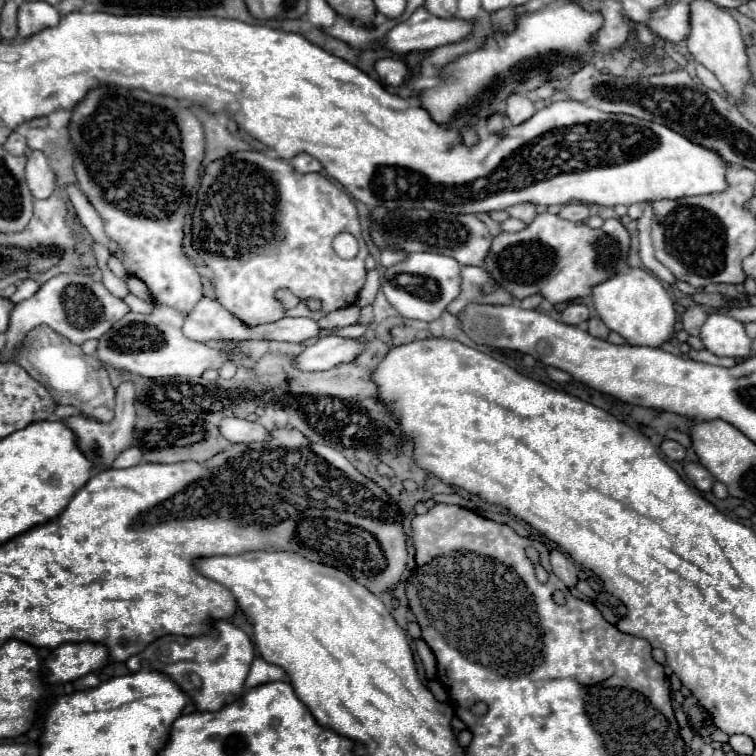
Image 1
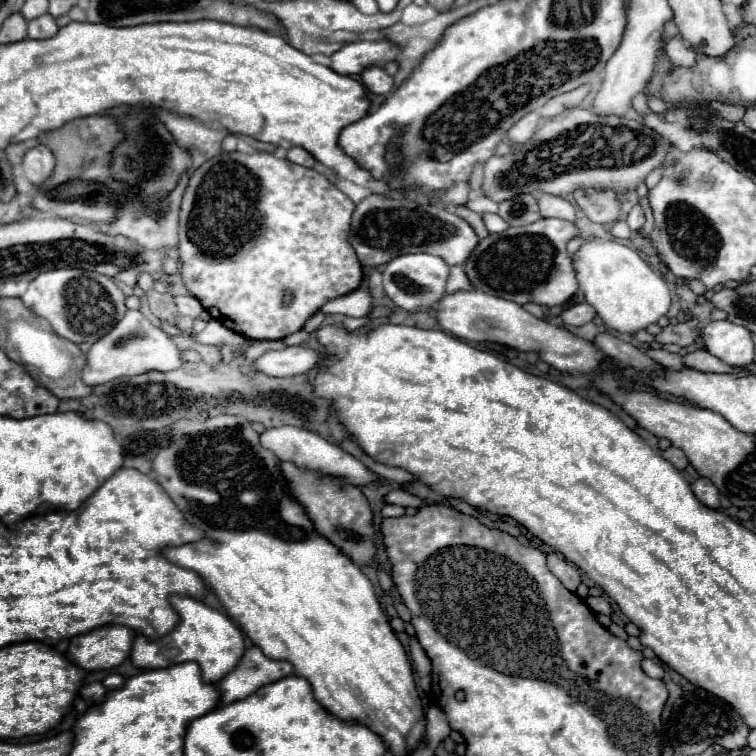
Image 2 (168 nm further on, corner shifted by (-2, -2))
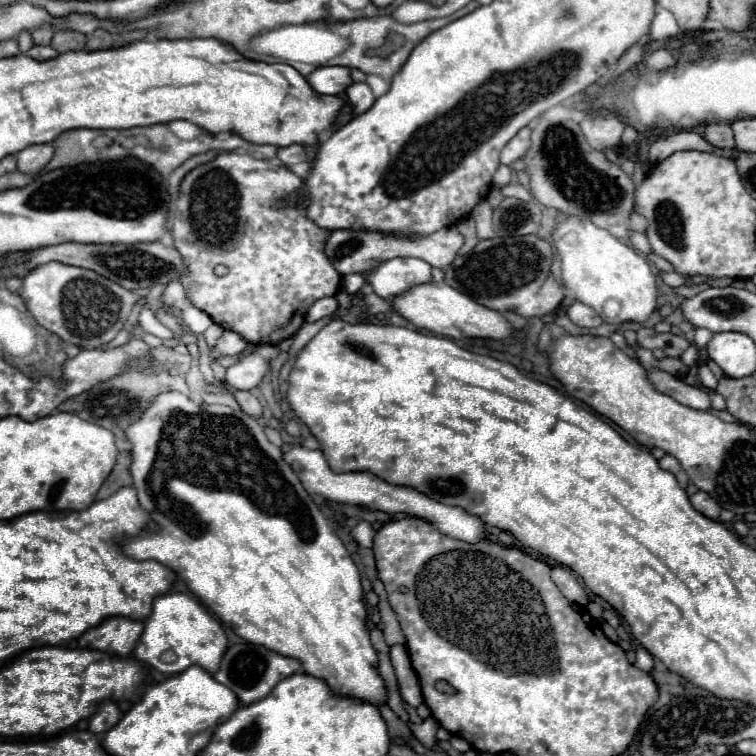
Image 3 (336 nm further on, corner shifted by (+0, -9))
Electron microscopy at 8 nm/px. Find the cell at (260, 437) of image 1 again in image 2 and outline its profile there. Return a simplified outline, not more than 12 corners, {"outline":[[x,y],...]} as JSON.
{"outline":[[289,425],[259,433],[261,447],[283,461],[347,477],[375,473],[317,433]]}

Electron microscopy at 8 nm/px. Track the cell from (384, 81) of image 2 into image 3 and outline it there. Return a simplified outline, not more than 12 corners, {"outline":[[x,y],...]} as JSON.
{"outline":[[365,82],[351,84],[345,98],[355,116],[367,112],[375,102]]}

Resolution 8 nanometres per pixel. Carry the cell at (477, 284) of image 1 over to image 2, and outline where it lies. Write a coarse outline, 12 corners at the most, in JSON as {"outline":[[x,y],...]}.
{"outline":[[461,265],[451,267],[447,293],[475,289]]}

